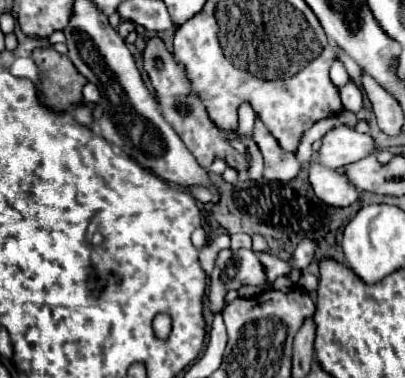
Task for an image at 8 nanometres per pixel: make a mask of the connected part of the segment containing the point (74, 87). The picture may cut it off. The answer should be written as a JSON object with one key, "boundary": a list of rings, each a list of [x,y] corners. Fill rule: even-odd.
{"boundary":[[[37,48],[33,60],[41,70],[41,96],[45,106],[53,110],[65,110],[67,106],[81,102],[81,90],[87,80],[75,70],[73,62],[55,52],[53,48]]]}

